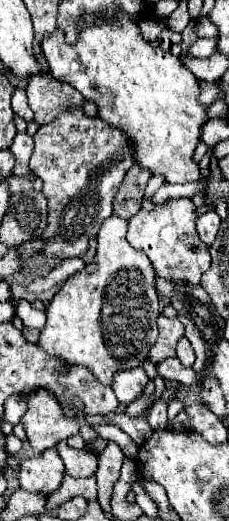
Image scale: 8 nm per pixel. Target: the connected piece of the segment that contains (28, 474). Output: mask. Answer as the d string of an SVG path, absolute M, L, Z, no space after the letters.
M48 448L38 458L28 458L20 464L18 480L20 488L26 492L40 494L44 498L50 498L62 484L64 476L64 462L54 448Z

